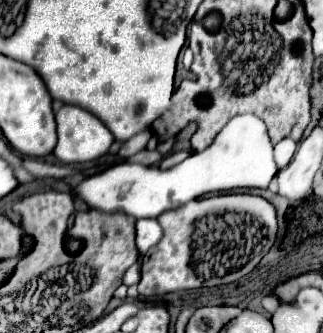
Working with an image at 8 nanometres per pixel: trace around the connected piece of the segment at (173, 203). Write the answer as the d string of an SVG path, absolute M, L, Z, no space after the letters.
M240 114L216 134L208 148L190 154L184 162L170 170L149 169L123 161L84 178L76 188L72 188L72 194L82 198L90 208L102 212L124 212L134 218L156 218L164 210L184 206L186 202L210 192L268 188L276 172L278 168L272 158L272 142L268 138L266 124L254 114Z

